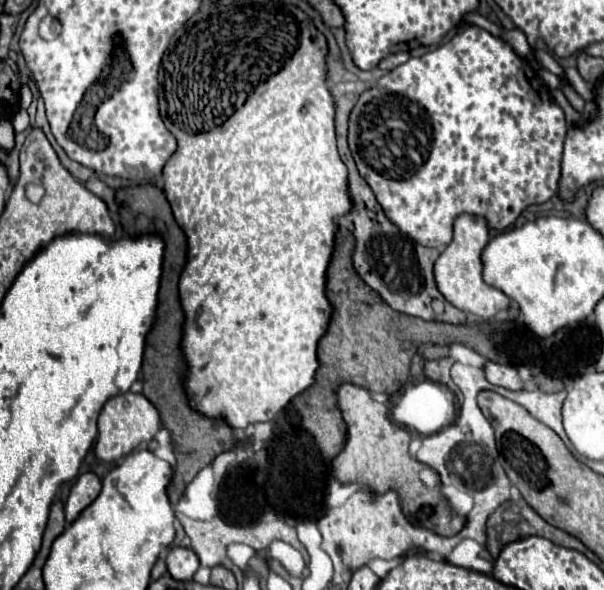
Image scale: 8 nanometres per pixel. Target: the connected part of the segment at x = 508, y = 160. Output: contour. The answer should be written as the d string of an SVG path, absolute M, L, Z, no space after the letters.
M468 26L466 30L458 32L448 44L420 56L420 58L410 58L406 64L400 64L392 72L380 78L378 86L366 90L358 104L354 106L350 114L350 130L348 130L348 144L352 150L352 156L356 160L360 176L370 184L372 192L376 194L376 200L380 202L384 214L410 238L414 238L422 246L434 246L434 248L446 248L452 240L454 232L454 220L460 214L476 214L484 216L490 222L490 228L494 230L506 230L512 226L518 216L532 204L542 204L550 200L556 194L558 188L558 178L560 178L560 158L562 158L562 146L564 146L564 136L566 136L566 120L564 112L560 106L554 104L550 90L544 86L540 80L538 72L524 60L520 58L512 46L502 40L492 36L490 32L478 28L478 26Z

